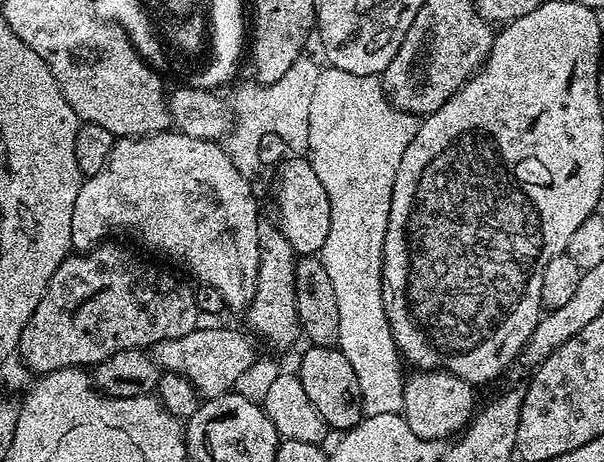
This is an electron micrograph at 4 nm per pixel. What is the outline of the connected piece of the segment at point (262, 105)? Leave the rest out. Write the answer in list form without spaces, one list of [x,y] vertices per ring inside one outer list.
[[[303,57],[273,84],[261,85],[253,80],[241,85],[231,96],[233,113],[232,129],[225,140],[225,149],[233,160],[237,172],[248,181],[254,181],[263,167],[259,160],[262,135],[276,133],[283,137],[288,151],[295,156],[306,155],[309,138],[309,109],[319,79],[320,65],[313,64],[310,57]]]

